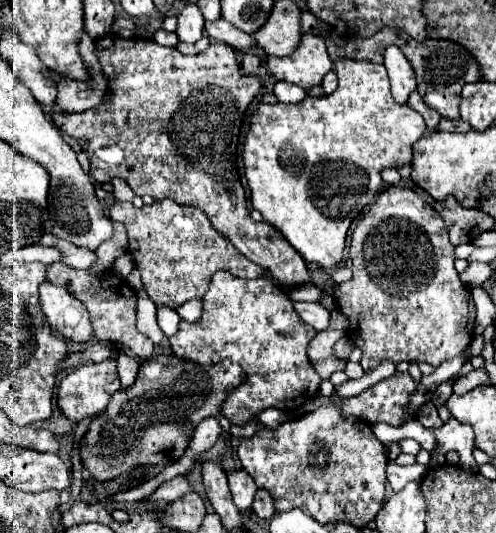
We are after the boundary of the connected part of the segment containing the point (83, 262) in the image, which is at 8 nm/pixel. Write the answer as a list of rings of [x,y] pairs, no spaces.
[[[45,232],[41,236],[41,244],[43,246],[55,246],[57,250],[63,252],[63,262],[73,266],[73,268],[91,268],[95,262],[97,262],[97,254],[91,252],[91,250],[85,250],[85,248],[79,248],[71,242],[65,242],[65,240],[59,240],[55,236],[51,236],[51,232]]]

